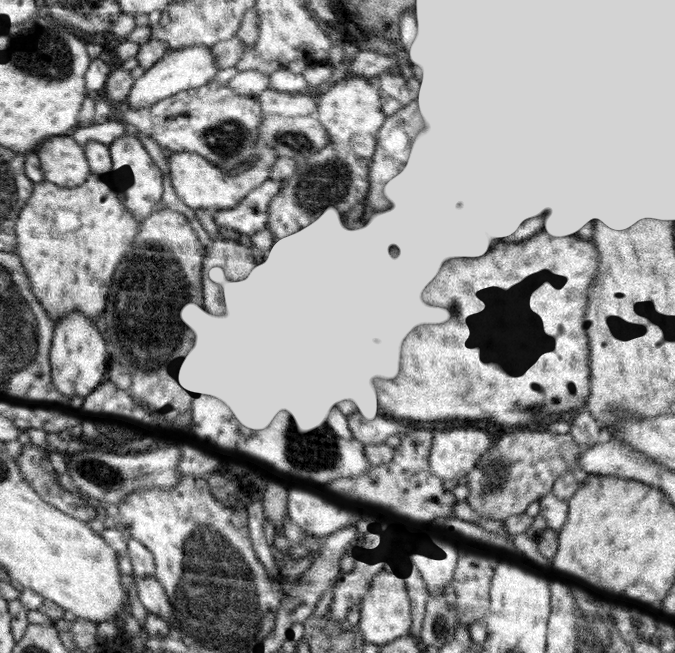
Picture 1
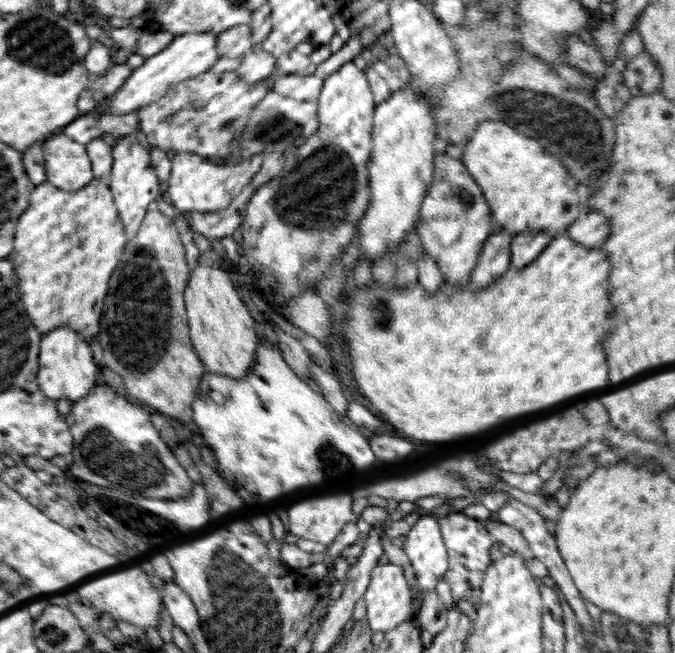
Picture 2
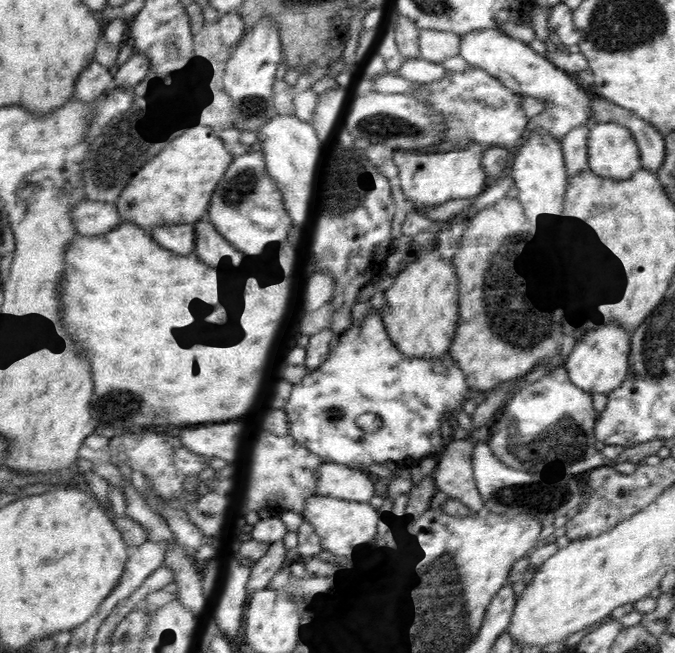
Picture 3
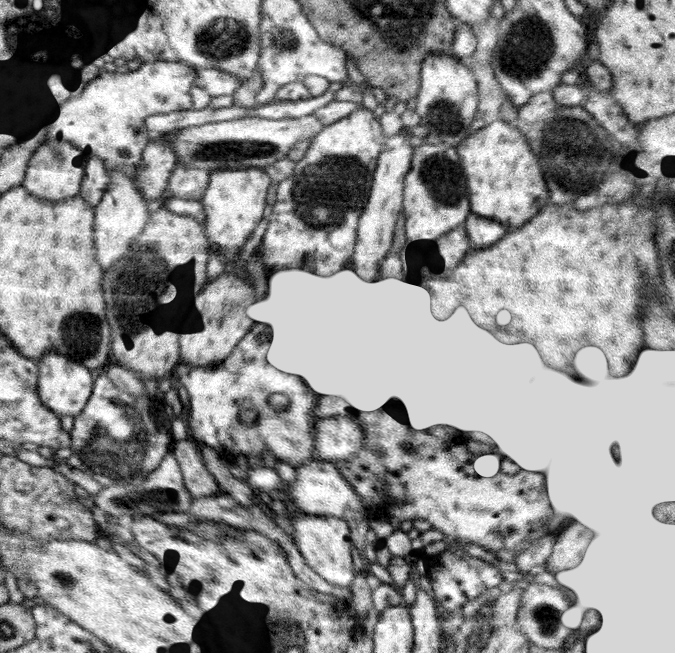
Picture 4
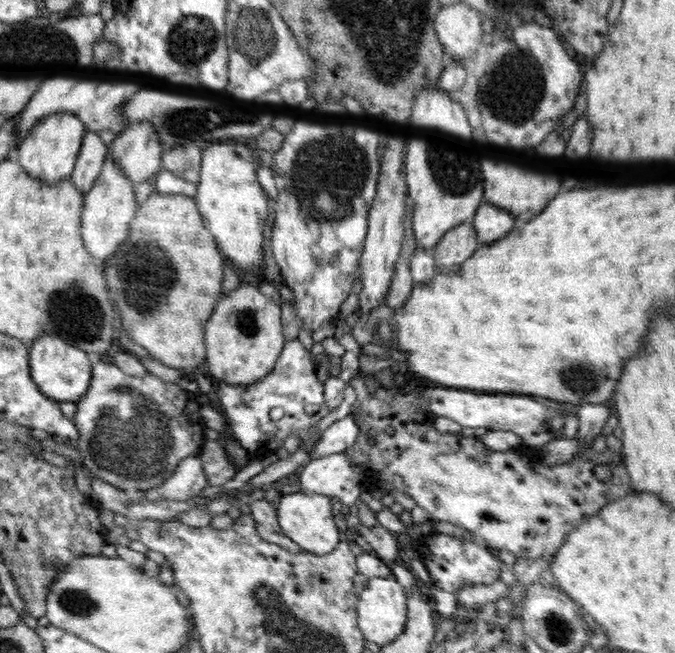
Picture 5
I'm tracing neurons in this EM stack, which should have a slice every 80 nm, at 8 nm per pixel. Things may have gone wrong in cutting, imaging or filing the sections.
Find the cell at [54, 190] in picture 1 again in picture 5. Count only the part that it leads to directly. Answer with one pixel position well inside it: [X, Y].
[23, 271]

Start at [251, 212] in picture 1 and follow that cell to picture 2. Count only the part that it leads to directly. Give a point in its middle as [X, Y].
[229, 221]

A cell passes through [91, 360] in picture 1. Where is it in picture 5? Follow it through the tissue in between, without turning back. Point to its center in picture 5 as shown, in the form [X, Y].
[63, 372]

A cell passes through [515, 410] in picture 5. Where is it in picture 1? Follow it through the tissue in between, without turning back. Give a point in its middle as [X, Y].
[455, 453]

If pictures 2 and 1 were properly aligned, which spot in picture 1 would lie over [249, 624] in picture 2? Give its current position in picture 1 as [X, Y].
[225, 610]

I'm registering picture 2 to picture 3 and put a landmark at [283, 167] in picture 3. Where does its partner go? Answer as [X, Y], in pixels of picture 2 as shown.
[411, 167]

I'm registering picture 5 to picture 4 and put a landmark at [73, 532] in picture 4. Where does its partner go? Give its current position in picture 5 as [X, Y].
[78, 541]

